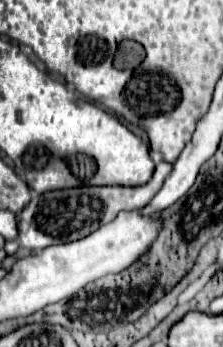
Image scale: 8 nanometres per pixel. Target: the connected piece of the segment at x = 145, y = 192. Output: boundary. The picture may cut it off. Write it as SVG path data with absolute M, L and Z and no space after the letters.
M159 162L155 166L153 178L147 184L129 188L129 186L79 186L69 190L55 190L37 194L33 192L31 202L25 206L25 210L17 216L19 224L19 242L21 246L29 250L41 250L53 244L73 242L79 240L91 232L95 232L99 226L111 222L121 210L135 210L143 208L151 202L151 198L161 190L161 184L169 176L169 170L173 170L173 164Z

